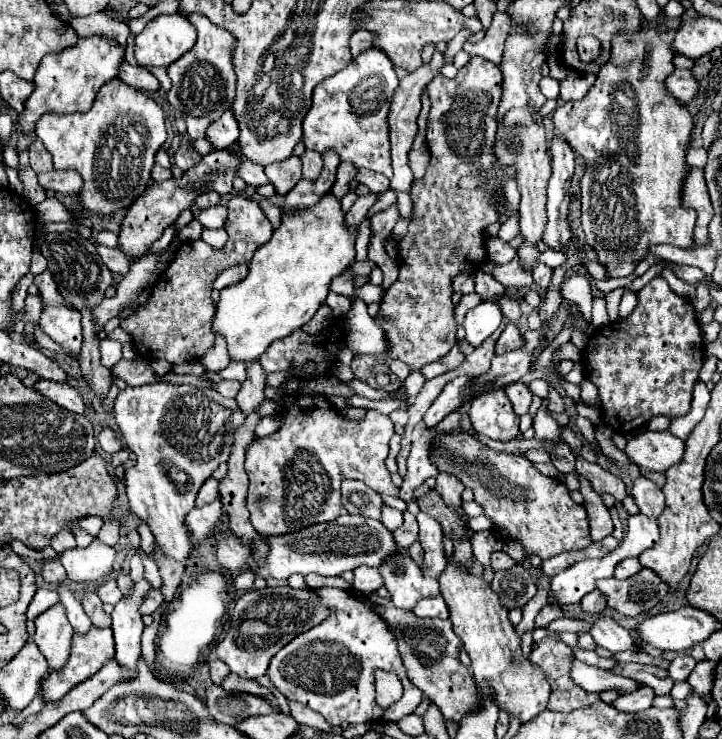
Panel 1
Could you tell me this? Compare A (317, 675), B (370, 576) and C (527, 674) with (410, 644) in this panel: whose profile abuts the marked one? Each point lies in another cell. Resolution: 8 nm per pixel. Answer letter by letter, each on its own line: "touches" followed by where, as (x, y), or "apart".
A: touches (396, 642)
B: touches (366, 593)
C: touches (454, 631)

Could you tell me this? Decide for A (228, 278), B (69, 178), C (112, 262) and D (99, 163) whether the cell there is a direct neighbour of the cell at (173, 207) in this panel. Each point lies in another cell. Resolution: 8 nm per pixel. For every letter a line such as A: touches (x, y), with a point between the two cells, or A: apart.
A: apart
B: apart
C: touches (124, 253)
D: touches (140, 195)

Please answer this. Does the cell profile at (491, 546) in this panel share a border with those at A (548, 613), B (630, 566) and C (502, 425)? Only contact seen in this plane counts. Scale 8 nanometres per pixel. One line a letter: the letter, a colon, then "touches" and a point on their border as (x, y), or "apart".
A: apart
B: apart
C: apart

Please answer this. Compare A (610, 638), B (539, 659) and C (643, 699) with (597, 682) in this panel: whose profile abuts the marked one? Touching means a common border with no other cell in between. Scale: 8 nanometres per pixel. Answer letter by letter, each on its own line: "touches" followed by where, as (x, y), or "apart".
A: apart
B: touches (576, 683)
C: touches (631, 692)

